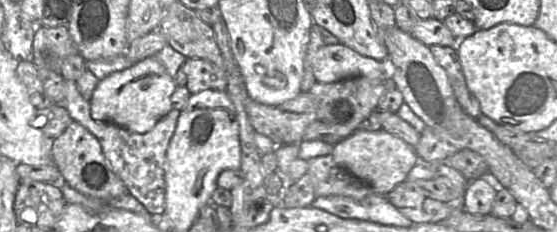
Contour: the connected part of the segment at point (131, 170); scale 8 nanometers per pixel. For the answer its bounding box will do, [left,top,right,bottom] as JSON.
[62,79,180,216]

